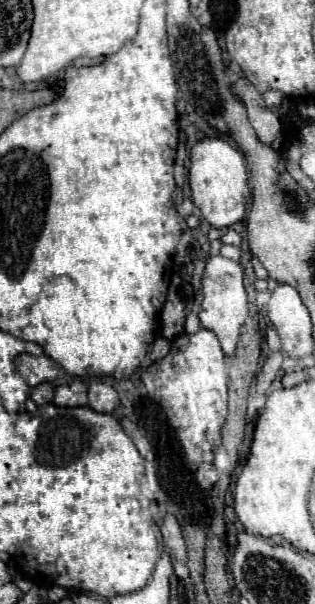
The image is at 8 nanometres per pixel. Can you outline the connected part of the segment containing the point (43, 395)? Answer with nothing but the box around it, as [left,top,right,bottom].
[30,383,54,405]

